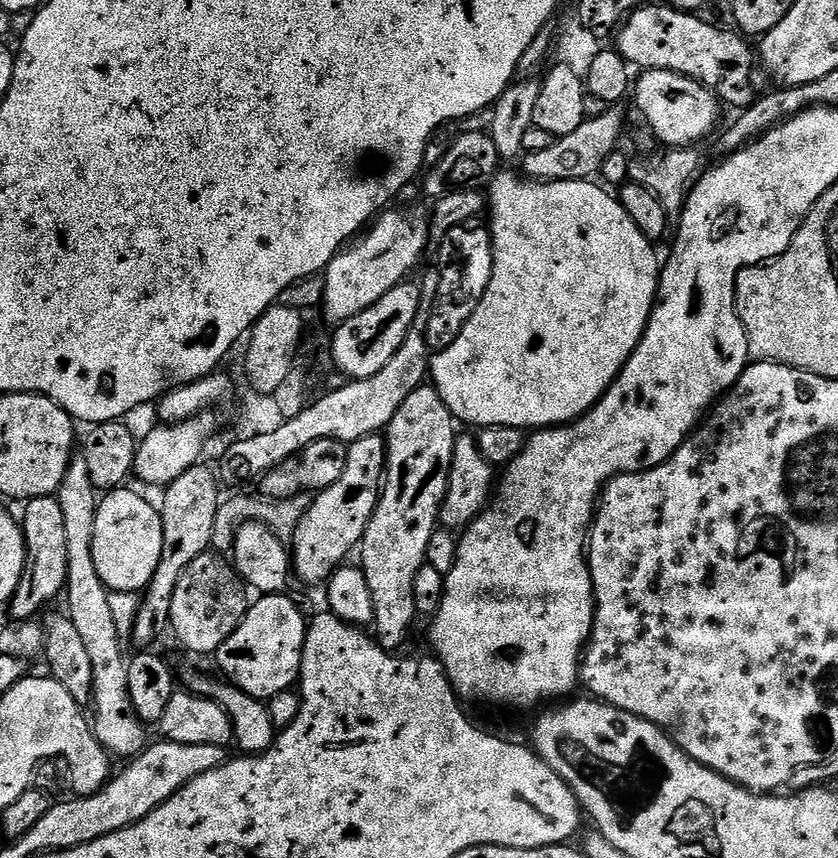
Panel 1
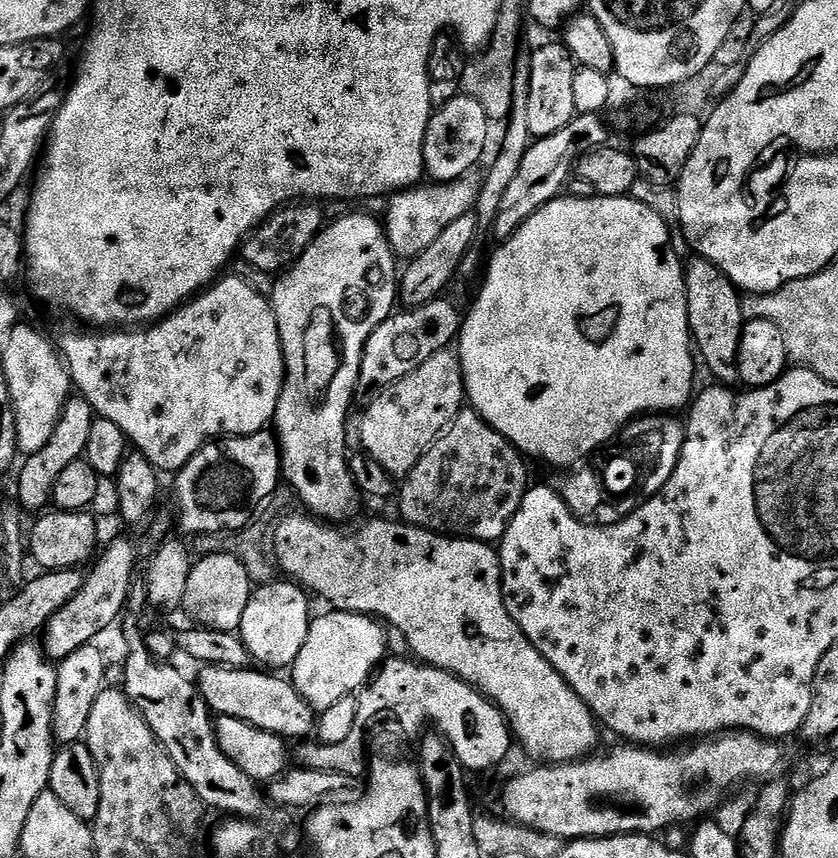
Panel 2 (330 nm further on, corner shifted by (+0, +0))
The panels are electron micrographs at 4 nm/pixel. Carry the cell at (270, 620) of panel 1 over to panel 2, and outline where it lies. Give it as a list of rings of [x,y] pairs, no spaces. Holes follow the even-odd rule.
[[[295,582],[276,583],[259,585],[253,591],[246,606],[246,614],[242,614],[238,635],[257,665],[268,670],[288,670],[298,654],[302,654],[302,646],[308,637],[308,626],[314,616],[308,613],[310,596],[301,585]]]

